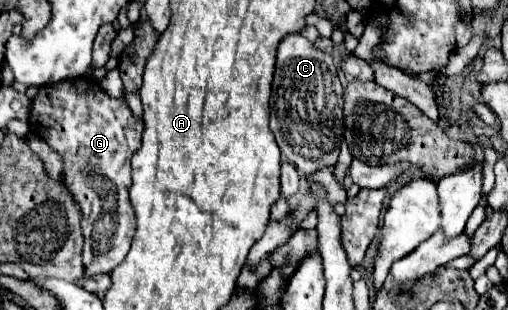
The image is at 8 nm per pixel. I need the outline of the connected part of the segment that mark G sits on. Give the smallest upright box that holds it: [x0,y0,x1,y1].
[30,76,144,276]

